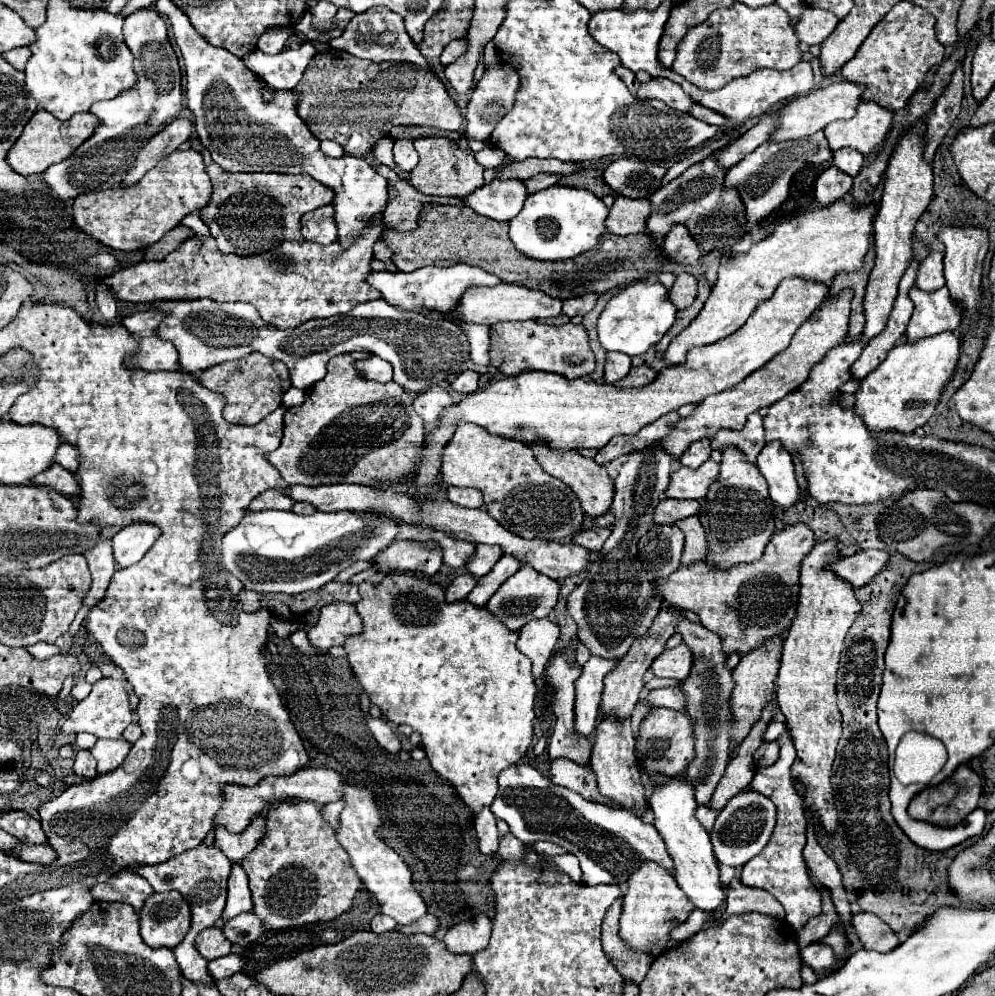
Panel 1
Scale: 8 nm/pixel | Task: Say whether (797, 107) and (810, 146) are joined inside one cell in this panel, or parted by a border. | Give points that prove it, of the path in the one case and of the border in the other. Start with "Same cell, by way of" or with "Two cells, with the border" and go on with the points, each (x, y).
Two cells, with the border (767, 141), (769, 143), (789, 142), (805, 138), (806, 136), (812, 136), (812, 134), (822, 131)

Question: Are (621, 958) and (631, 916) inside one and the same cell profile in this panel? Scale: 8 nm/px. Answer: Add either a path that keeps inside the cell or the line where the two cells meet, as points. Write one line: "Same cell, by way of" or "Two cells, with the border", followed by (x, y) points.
Two cells, with the border (622, 896), (623, 906), (621, 918), (619, 921), (619, 937), (622, 939), (622, 942), (627, 946), (627, 949), (645, 955), (652, 955)

